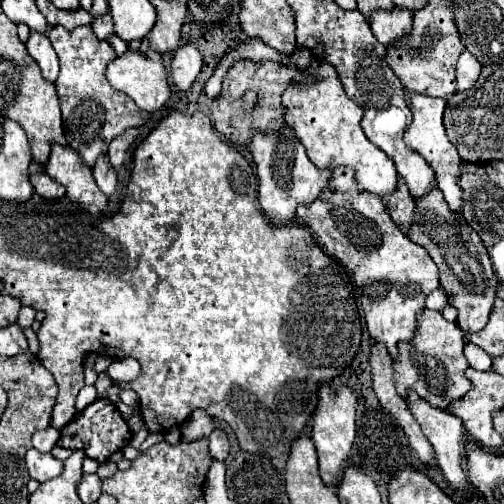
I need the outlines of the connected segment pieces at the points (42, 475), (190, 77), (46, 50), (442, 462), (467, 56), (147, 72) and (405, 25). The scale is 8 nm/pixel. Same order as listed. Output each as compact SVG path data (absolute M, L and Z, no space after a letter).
M30 449L24 459L26 459L26 467L28 467L30 477L40 481L40 483L48 481L52 477L58 477L62 473L62 469L64 469L62 461L54 459L52 453L40 453L36 449Z
M184 45L174 53L172 59L172 79L182 91L188 91L202 71L202 53L194 45Z
M30 31L30 37L26 41L26 49L28 49L30 57L38 63L38 67L42 71L42 77L46 81L54 83L56 77L58 77L58 57L56 57L48 37L42 35L42 33Z
M408 393L408 405L412 415L416 417L416 421L422 427L422 433L426 435L426 439L432 443L434 453L436 453L436 461L444 473L444 477L448 479L448 483L456 489L468 489L468 481L466 481L466 473L462 469L462 455L464 455L464 447L466 447L466 433L462 427L462 421L458 417L454 417L452 413L444 413L440 409L434 409L432 405L428 405L424 399L420 399L416 393Z
M464 51L456 63L456 93L464 93L468 89L472 89L472 85L476 83L480 75L480 63L476 61L476 57L468 51Z
M126 51L122 57L116 57L106 71L106 77L110 85L116 91L126 93L140 111L154 113L164 107L164 103L170 99L170 85L168 83L168 74L164 61L158 53L148 51L148 55L142 55L140 51Z
M396 7L394 11L376 11L372 13L372 33L382 45L394 43L398 37L410 31L412 27L412 11Z

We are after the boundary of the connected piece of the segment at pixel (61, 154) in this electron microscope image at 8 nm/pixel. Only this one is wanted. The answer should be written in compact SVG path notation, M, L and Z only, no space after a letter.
M52 145L52 153L46 163L46 173L56 183L64 185L68 199L72 199L80 205L104 211L108 205L108 199L94 183L92 171L88 167L84 167L84 163L80 163L80 157L76 157L76 155L78 153L70 147Z

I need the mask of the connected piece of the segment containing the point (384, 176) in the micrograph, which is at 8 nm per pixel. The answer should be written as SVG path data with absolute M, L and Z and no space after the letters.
M314 57L308 71L316 75L316 83L288 87L282 95L282 103L286 107L286 123L294 129L296 137L306 147L310 161L320 169L332 165L354 169L356 185L360 191L368 191L380 199L392 195L398 185L398 173L392 159L366 139L360 127L364 109L348 99L344 85L340 83L338 73L330 63Z

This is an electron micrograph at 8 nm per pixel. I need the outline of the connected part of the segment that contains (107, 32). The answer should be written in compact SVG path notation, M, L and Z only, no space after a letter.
M106 15L106 17L94 17L92 21L92 31L96 33L98 39L108 39L114 35L114 23L112 23L112 17Z

